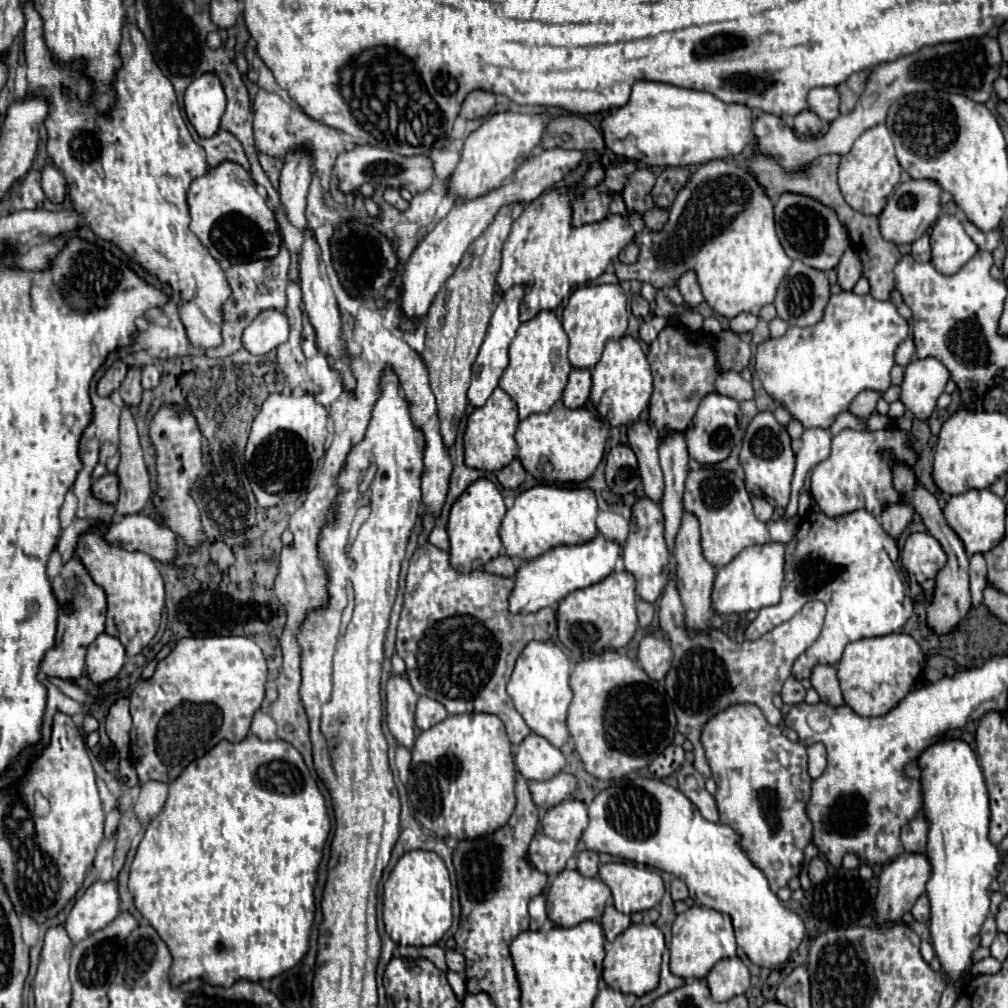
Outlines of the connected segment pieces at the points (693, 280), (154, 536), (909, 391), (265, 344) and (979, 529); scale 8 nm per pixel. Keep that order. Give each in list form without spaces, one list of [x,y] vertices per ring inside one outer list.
[[[687,270],[679,278],[679,292],[683,294],[685,304],[689,304],[689,306],[697,306],[703,300],[703,294],[701,294],[701,288],[697,284],[697,276],[693,270]]]
[[[145,514],[125,516],[119,524],[111,524],[105,538],[109,544],[117,544],[125,550],[145,552],[163,564],[173,564],[179,552],[175,532]]]
[[[913,360],[905,368],[905,378],[901,384],[901,402],[915,418],[929,420],[947,380],[949,372],[939,360]]]
[[[277,310],[261,312],[243,332],[243,348],[249,354],[261,356],[283,344],[289,336],[287,316]]]
[[[969,490],[963,494],[955,494],[945,504],[943,514],[947,524],[963,540],[967,554],[989,552],[1005,536],[1005,502],[991,490]]]

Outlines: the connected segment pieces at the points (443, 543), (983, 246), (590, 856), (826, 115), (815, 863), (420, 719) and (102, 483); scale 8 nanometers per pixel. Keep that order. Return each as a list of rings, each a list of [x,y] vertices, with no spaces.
[[[433,528],[431,536],[429,536],[429,542],[435,544],[437,548],[441,548],[441,550],[447,550],[449,548],[449,540],[447,540],[445,528]]]
[[[963,222],[965,232],[971,236],[971,240],[975,240],[979,252],[993,252],[1001,240],[1001,230],[993,230],[993,232],[979,232],[971,222]]]
[[[581,850],[575,854],[575,864],[579,874],[583,876],[597,876],[599,870],[599,854],[597,852],[589,852],[589,850]]]
[[[813,88],[809,92],[807,104],[809,110],[827,124],[831,124],[839,116],[839,96],[835,88]]]
[[[819,856],[813,858],[813,860],[809,862],[809,880],[811,880],[813,884],[817,884],[817,882],[821,882],[825,876],[827,876],[827,864],[825,864]]]
[[[421,696],[417,702],[417,714],[415,714],[415,726],[419,730],[427,730],[435,724],[439,724],[441,720],[445,720],[449,714],[443,708],[443,704],[439,704],[437,700],[431,700],[427,696]]]
[[[105,474],[103,478],[93,482],[93,494],[97,498],[101,498],[103,502],[111,502],[115,504],[115,500],[119,498],[119,478],[117,474]]]

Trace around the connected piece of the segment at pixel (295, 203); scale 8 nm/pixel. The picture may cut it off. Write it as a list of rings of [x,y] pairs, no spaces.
[[[297,150],[285,158],[281,180],[279,180],[281,206],[287,212],[287,220],[299,230],[307,226],[305,198],[307,198],[307,188],[311,182],[311,164],[313,164],[313,158],[307,152]]]

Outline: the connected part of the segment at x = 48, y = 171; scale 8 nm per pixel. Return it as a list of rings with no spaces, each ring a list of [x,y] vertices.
[[[47,164],[41,172],[41,186],[43,186],[43,192],[45,196],[55,202],[55,204],[61,204],[65,200],[65,178],[63,174],[53,166],[53,164]]]

